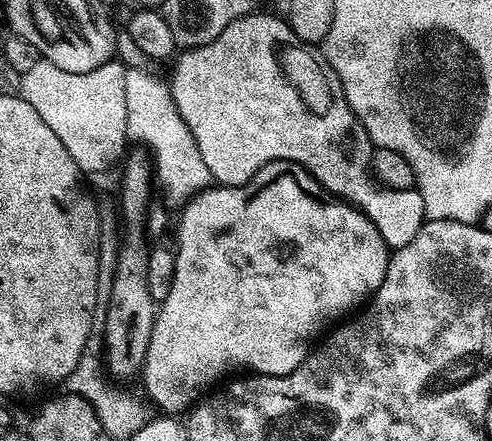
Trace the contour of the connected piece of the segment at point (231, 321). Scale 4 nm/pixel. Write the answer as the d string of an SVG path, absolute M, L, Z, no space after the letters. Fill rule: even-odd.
M280 159L263 165L249 182L241 184L240 187L217 185L210 190L202 191L200 195L194 196L184 204L182 211L185 212L181 215L181 247L176 248L171 293L167 293L167 297L159 305L161 375L149 375L145 379L146 393L165 410L162 411L165 413L188 412L202 398L201 390L211 386L228 367L241 366L245 370L242 372L254 375L290 375L309 354L311 344L314 342L313 334L321 330L324 332L330 325L344 320L350 314L348 311L352 307L360 308L379 289L387 273L391 251L385 246L385 239L379 233L377 226L369 220L368 214L360 215L356 206L340 198L331 197L308 171L291 161Z

